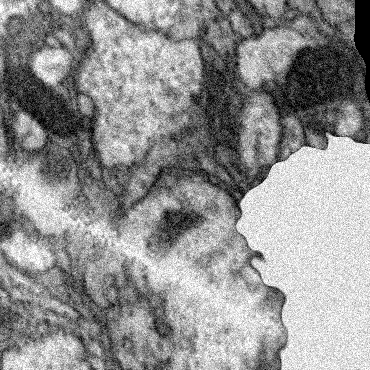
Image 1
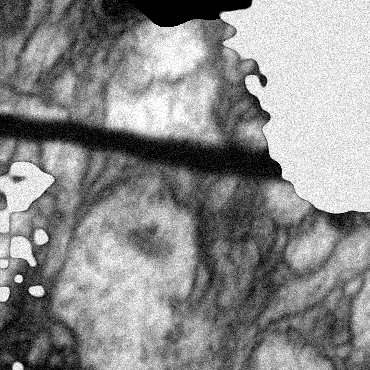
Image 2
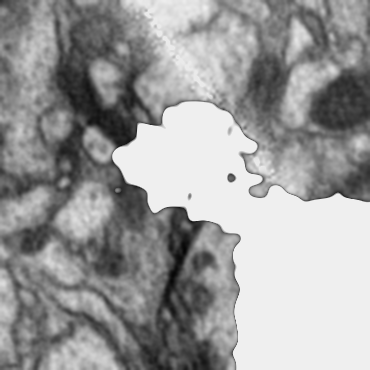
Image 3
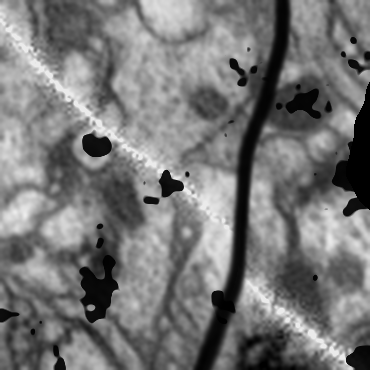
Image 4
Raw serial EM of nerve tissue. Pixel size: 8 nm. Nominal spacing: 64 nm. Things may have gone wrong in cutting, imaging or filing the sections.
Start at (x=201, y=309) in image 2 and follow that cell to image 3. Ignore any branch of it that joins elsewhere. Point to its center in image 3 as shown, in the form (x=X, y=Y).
(x=173, y=329)

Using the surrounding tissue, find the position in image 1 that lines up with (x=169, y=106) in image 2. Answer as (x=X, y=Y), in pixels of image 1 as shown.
(x=135, y=42)

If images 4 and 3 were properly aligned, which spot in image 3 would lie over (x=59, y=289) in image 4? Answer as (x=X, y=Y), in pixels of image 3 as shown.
(x=64, y=282)

